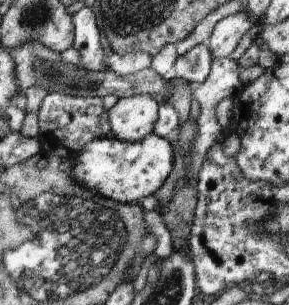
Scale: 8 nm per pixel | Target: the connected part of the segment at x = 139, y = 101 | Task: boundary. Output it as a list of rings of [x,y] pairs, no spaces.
[[[148,94],[117,99],[109,109],[110,131],[120,141],[137,142],[154,131],[160,101]]]

